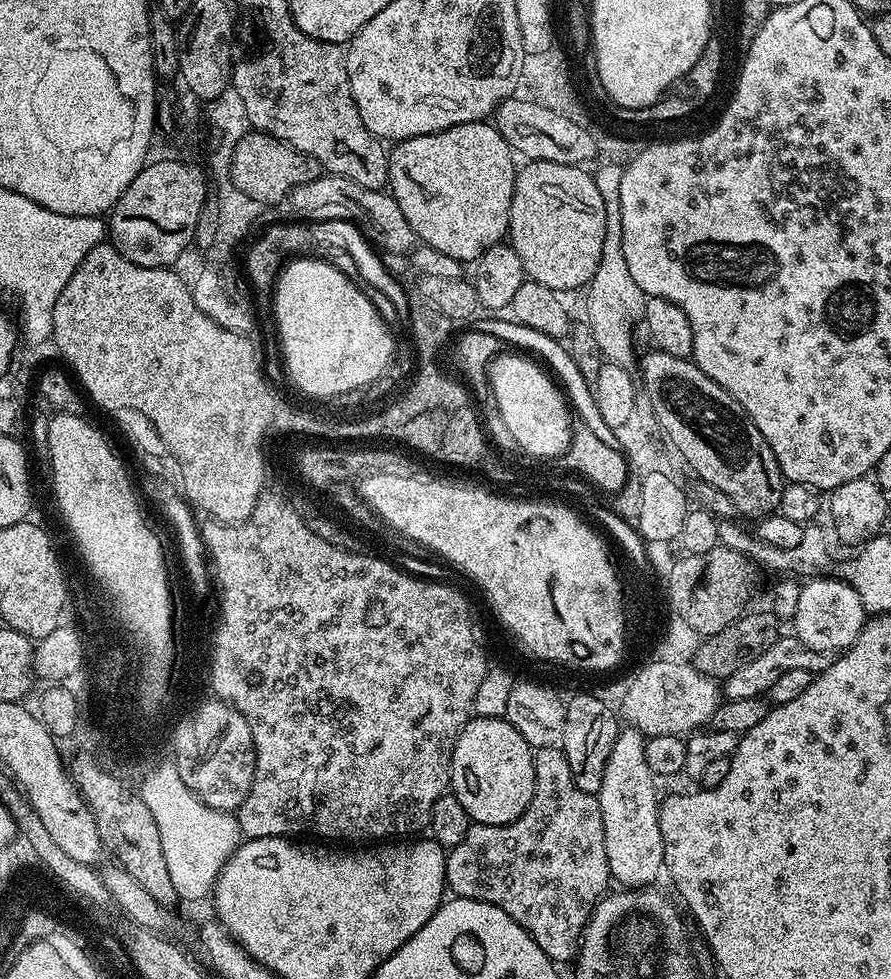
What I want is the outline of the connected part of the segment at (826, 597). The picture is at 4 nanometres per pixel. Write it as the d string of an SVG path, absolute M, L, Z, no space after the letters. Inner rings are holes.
M812 578L801 587L798 594L796 616L790 621L794 634L810 650L839 654L852 643L866 623L866 613L862 606L862 598L839 578ZM808 584L808 585L807 585Z

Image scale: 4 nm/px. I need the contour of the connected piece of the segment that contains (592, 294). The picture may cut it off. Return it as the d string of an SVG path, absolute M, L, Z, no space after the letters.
M610 218L606 224L606 242L602 242L602 258L598 258L598 270L586 285L588 292L588 317L586 323L598 342L601 357L609 364L622 366L622 370L635 373L638 368L638 352L632 349L632 335L644 319L644 291L630 278L626 267L626 254L622 254L622 218Z

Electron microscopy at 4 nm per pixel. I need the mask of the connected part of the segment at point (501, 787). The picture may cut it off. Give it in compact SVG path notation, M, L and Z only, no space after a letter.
M472 716L463 730L458 734L456 745L452 751L452 775L450 792L462 802L462 810L466 810L469 821L478 824L509 824L514 822L530 806L530 798L534 798L534 750L514 730L514 726L505 717L482 718Z

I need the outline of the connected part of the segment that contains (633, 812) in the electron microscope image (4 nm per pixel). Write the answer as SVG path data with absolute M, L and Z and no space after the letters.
M623 727L607 758L602 786L596 793L602 811L603 842L606 847L608 873L627 889L653 885L664 870L665 847L662 846L656 777L646 762L647 739L636 728Z

